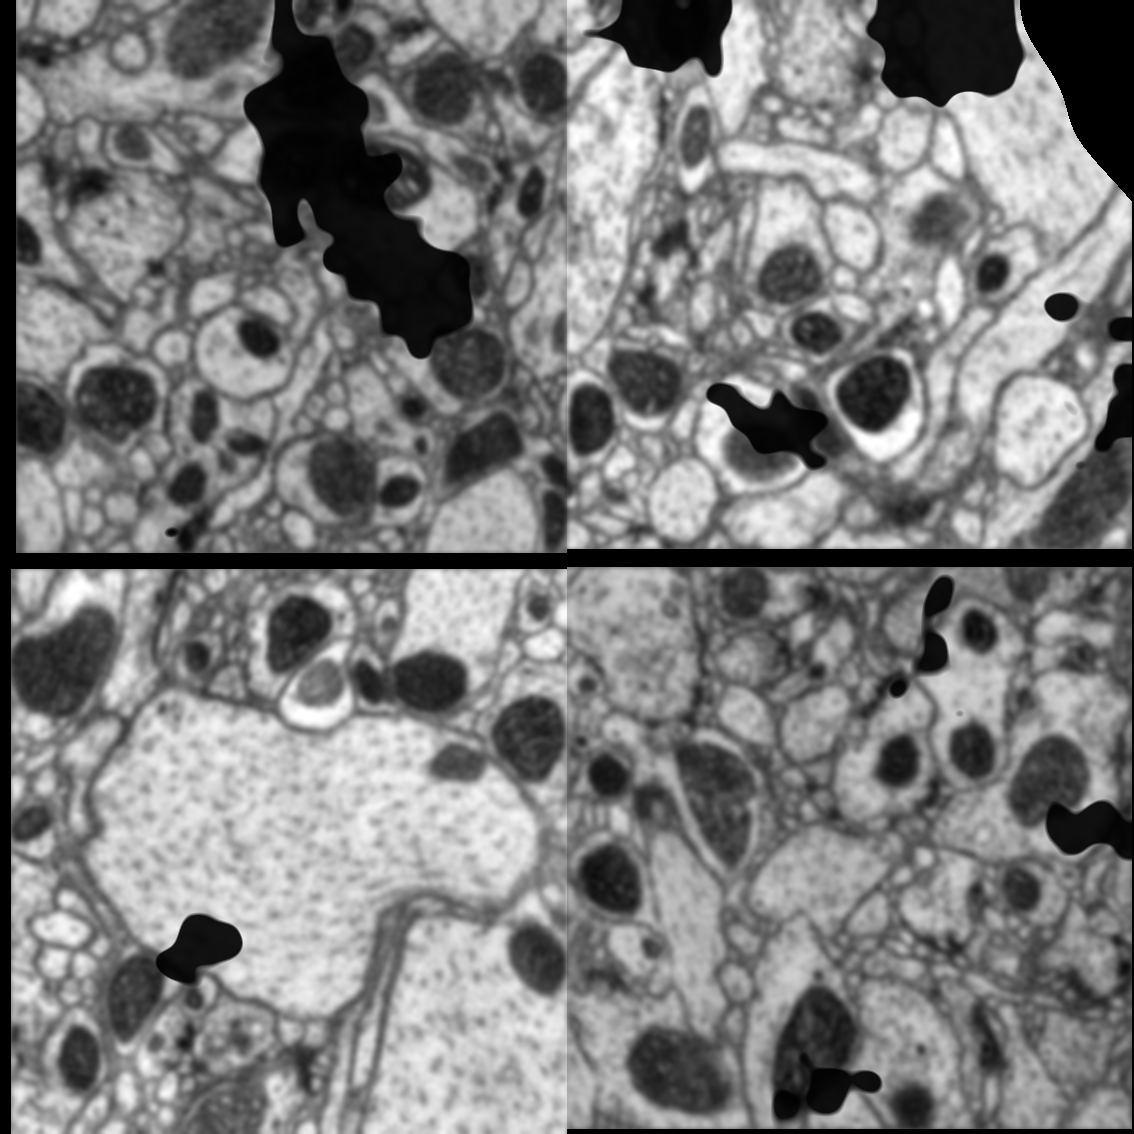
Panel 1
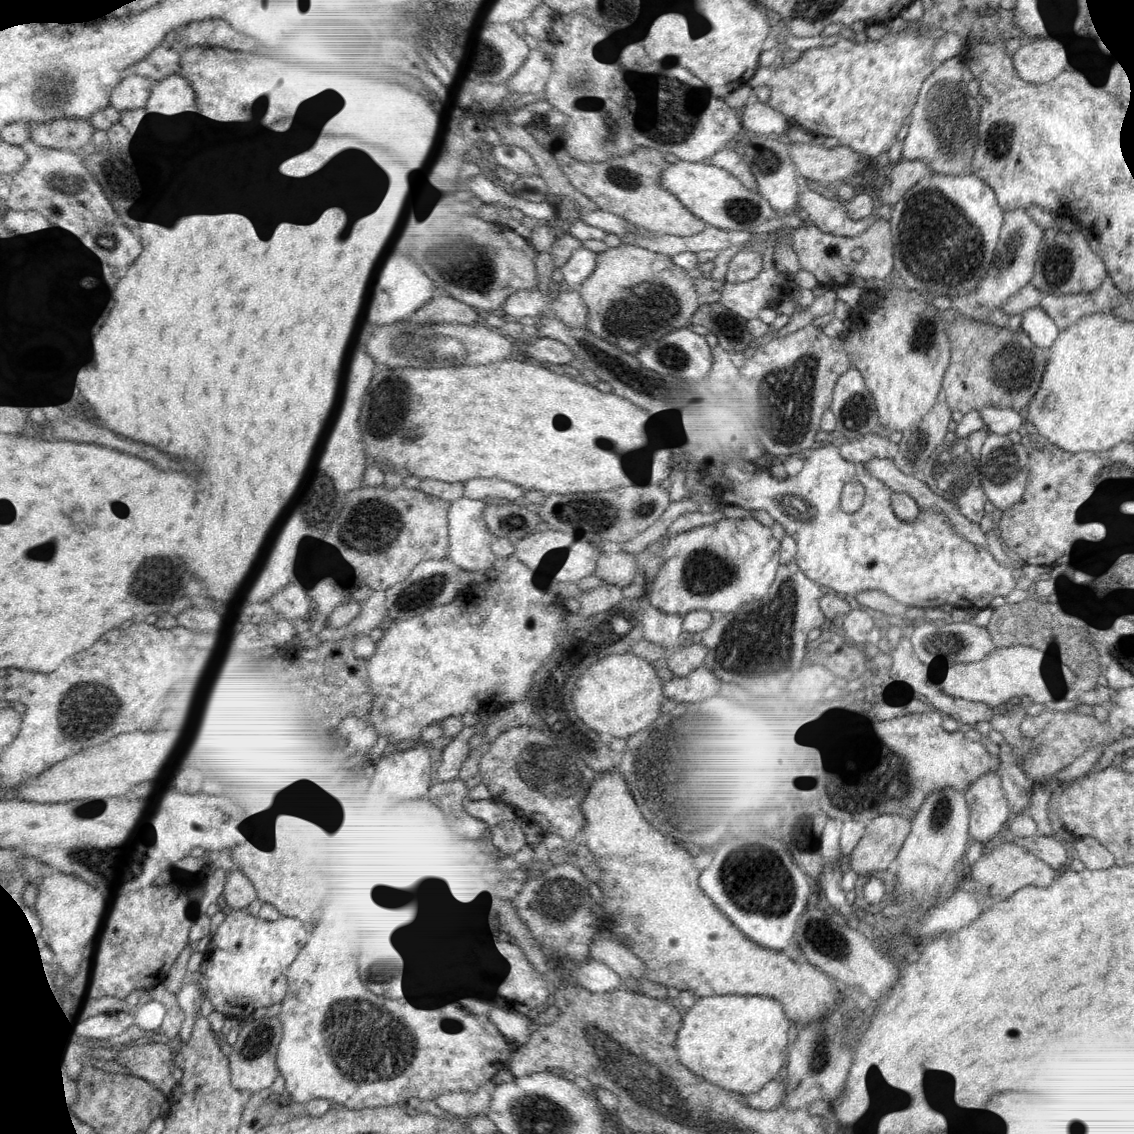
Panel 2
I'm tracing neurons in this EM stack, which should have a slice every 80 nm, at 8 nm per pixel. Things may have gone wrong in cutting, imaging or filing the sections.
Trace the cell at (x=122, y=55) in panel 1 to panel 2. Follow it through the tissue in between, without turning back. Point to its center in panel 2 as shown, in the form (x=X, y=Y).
(x=1040, y=57)

